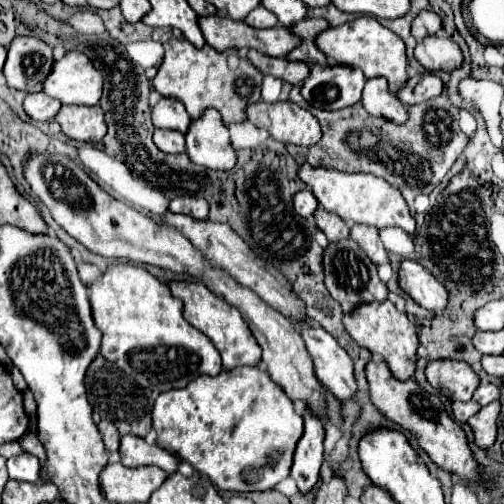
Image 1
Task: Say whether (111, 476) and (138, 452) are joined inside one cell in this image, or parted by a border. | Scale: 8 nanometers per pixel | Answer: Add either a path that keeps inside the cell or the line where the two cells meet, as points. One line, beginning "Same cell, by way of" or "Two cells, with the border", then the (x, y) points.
Two cells, with the border (117, 460), (122, 462), (124, 467), (129, 468), (155, 465), (169, 474)

